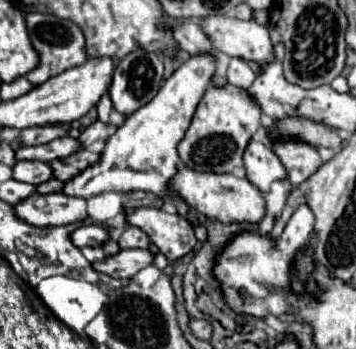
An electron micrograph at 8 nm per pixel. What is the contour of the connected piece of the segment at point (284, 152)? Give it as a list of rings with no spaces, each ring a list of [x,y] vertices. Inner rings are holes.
[[[272,144],[272,150],[288,170],[294,186],[308,180],[324,164],[320,154],[314,148],[308,148],[308,144]]]

